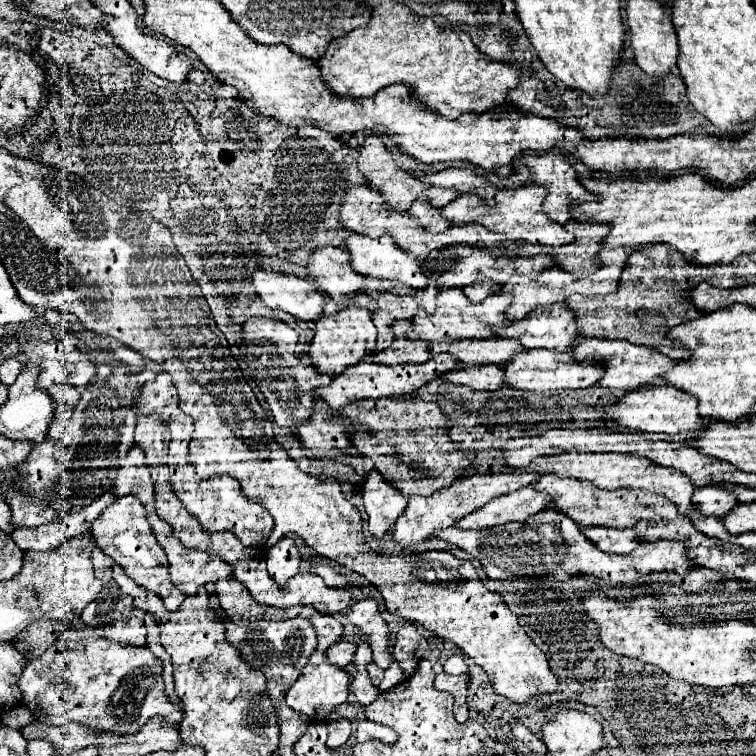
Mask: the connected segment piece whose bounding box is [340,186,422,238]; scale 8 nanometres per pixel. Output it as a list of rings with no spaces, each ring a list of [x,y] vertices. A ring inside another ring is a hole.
[[[356,186],[346,192],[344,204],[340,208],[340,222],[356,232],[370,238],[380,238],[382,234],[392,234],[402,228],[420,231],[420,222],[408,212],[396,212],[384,204],[380,192]]]

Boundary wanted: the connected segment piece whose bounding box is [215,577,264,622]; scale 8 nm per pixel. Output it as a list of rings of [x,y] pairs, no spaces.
[[[228,577],[222,582],[216,582],[215,585],[220,605],[229,617],[234,614],[234,616],[250,618],[250,622],[264,617],[264,606],[258,604],[258,614],[255,614],[253,607],[257,603],[246,586],[238,580]]]

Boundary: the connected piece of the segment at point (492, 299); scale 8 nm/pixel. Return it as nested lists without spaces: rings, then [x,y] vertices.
[[[460,288],[442,290],[437,295],[438,310],[436,314],[426,314],[424,310],[418,310],[418,316],[412,320],[414,330],[408,332],[410,340],[430,340],[430,342],[456,342],[456,340],[486,340],[496,338],[494,330],[496,326],[504,326],[506,320],[506,308],[512,304],[512,296],[508,294],[496,294],[488,296],[482,304],[472,304]]]

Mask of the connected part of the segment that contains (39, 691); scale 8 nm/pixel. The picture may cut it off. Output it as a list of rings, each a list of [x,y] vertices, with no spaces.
[[[66,629],[59,636],[58,640],[42,654],[40,658],[28,662],[24,668],[18,686],[22,692],[22,702],[28,706],[34,714],[34,718],[42,724],[84,724],[96,732],[116,732],[116,734],[134,734],[138,732],[150,718],[162,716],[170,722],[180,724],[184,718],[184,712],[176,708],[166,692],[164,692],[164,678],[162,678],[162,660],[158,660],[148,646],[132,646],[124,642],[112,642],[109,639],[78,639],[78,631]]]

